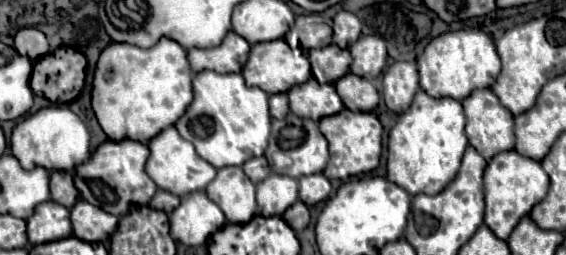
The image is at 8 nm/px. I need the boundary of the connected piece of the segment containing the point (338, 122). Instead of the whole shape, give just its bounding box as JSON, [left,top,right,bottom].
[320,108,382,180]

